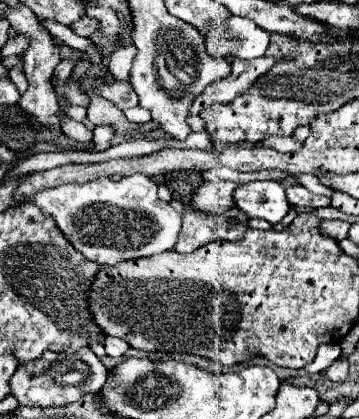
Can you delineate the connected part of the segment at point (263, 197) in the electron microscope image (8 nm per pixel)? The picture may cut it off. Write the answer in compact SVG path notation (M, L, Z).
M249 182L235 192L235 204L249 218L263 218L271 224L283 220L291 210L285 188L279 182Z

